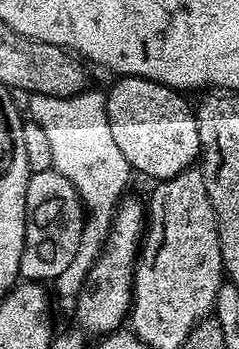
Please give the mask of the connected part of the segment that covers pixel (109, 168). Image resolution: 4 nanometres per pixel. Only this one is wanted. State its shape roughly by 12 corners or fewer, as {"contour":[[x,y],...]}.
{"contour":[[103,93],[34,94],[57,170],[84,205],[74,260],[54,280],[75,299],[134,171]]}

